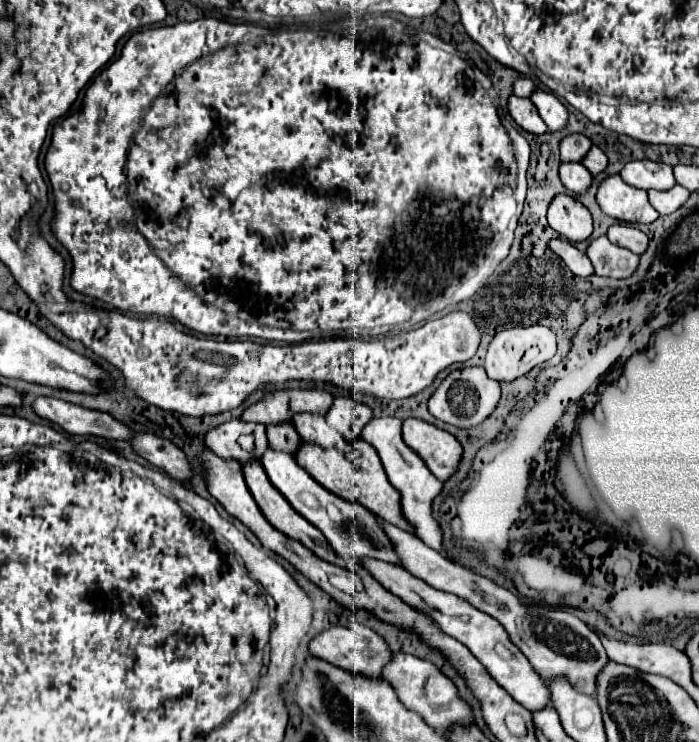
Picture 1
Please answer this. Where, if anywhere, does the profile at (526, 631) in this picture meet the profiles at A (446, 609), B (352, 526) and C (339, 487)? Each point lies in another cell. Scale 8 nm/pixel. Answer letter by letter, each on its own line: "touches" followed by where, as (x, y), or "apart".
A: touches (481, 611)
B: touches (386, 536)
C: touches (392, 523)

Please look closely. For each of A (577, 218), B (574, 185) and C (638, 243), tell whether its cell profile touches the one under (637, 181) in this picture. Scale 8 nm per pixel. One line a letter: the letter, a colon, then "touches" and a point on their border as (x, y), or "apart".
A: apart
B: apart
C: apart

